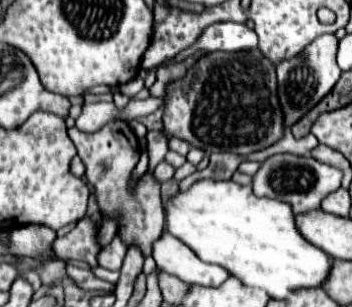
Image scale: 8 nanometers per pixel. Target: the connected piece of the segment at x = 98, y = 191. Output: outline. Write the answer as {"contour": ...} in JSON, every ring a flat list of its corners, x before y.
{"contour":[[113,122,93,134,85,134,77,128,69,128,69,138,73,140,77,154,87,168,85,176,87,176,87,182,93,186,95,198,99,200,101,214,115,216,117,234,123,240,123,244,127,248,137,246,143,258,147,258,151,254,151,244,163,234,165,214,163,214,161,196,159,196,159,182,155,180,153,172,151,172,151,182,137,182,133,190,129,188,131,172,137,166,139,154,141,154,137,136,133,134,127,122]]}

